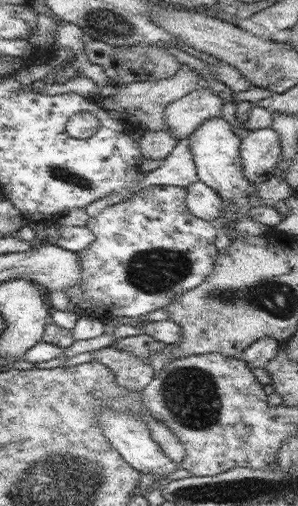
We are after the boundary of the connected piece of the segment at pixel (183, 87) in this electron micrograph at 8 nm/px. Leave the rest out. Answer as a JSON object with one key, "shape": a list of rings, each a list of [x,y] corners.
{"shape":[[[182,64],[174,77],[158,81],[135,81],[134,83],[117,86],[116,94],[112,97],[116,105],[119,105],[125,111],[131,111],[133,116],[137,117],[135,125],[138,130],[166,130],[167,125],[164,117],[166,106],[175,99],[184,97],[200,85],[201,81],[198,80],[197,73],[190,70],[186,64]]]}

